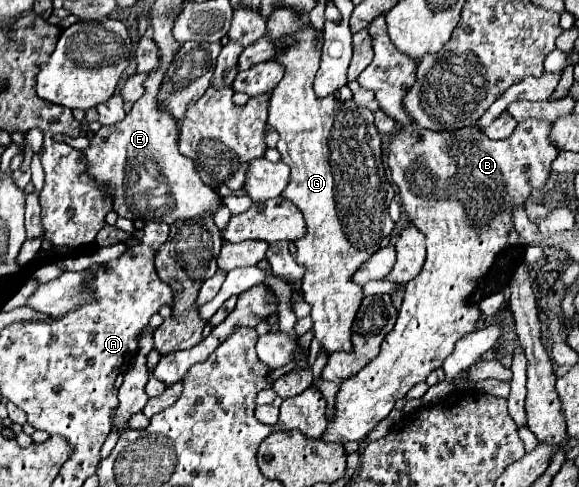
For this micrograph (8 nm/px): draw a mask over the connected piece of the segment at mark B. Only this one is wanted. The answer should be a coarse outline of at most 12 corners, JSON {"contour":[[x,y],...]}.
{"contour":[[550,123],[392,135],[426,235],[378,357],[322,441],[362,441],[474,331],[466,297],[544,187]]}

